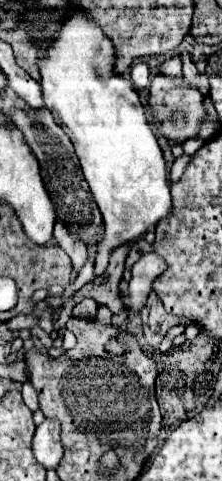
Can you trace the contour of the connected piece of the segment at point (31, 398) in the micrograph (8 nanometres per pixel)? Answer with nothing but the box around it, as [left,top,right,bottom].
[21,381,39,411]

